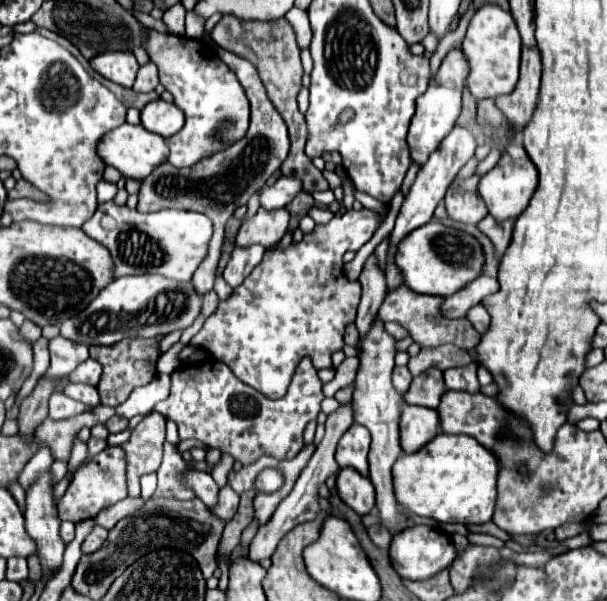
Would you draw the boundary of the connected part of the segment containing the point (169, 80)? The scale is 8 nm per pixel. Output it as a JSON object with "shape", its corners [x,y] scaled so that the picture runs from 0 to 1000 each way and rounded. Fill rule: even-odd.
{"shape":[[[239,48],[236,55],[236,82],[259,108],[265,141],[285,158],[285,171],[305,188],[301,215],[275,231],[282,248],[278,271],[288,278],[318,278],[325,268],[400,231],[410,215],[410,165],[387,121],[357,98],[351,78],[305,58],[292,62],[255,48]]]}

